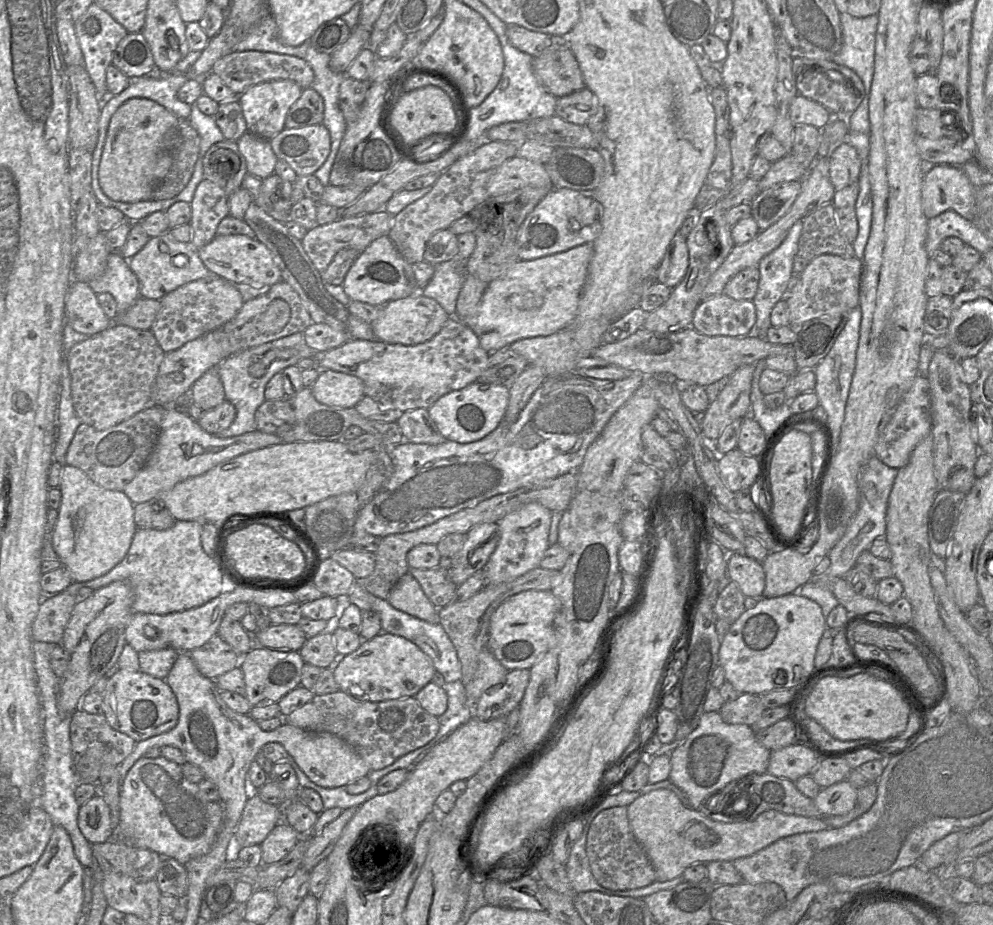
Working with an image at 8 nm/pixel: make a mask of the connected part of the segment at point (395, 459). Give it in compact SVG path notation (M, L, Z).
M640 371L631 372L632 373L628 377L620 380L597 379L578 373L567 373L557 377L546 378L533 393L525 407L521 410L515 422L507 424L502 419L494 431L475 442L457 443L447 440L438 445L429 445L414 444L408 441L403 441L396 446L388 448L389 455L394 466L393 474L384 483L382 488L372 497L372 499L359 511L354 525L354 536L364 537L366 535L373 535L378 538L383 538L392 534L415 531L427 525L431 525L438 520L457 513L463 509L472 508L480 502L493 496L512 492L519 488L534 488L563 474L577 472L583 462L583 458L589 446L598 438L613 414L643 383L645 377L644 374L642 374Z

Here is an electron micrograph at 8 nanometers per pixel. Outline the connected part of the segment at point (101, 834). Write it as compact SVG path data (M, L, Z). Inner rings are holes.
M95 795L80 806L78 827L91 844L104 843L111 838L113 828L110 810L102 796Z

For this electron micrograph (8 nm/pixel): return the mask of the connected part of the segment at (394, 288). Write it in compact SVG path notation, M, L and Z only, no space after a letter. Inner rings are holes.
M387 235L375 239L359 254L346 274L342 287L351 300L376 307L419 292L412 265L401 256Z

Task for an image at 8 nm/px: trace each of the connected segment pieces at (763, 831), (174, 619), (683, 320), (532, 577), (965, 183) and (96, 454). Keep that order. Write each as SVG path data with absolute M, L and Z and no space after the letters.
M665 788L650 791L635 799L627 807L627 816L636 840L651 861L658 882L681 876L686 868L695 863L733 862L751 856L781 838L829 828L823 817L790 815L777 810L767 810L753 821L714 821L698 810L684 806L673 791Z
M226 591L202 606L173 612L165 615L135 612L125 631L126 643L137 652L173 648L177 652L189 652L205 644L217 634L225 610L239 599L232 598L232 592Z
M713 205L701 212L697 212L697 224L686 238L689 265L682 281L672 288L667 301L654 311L647 312L642 324L643 329L657 332L676 332L692 325L693 315L700 304L701 294L711 275L726 259L734 241L731 235L731 227L726 222L726 210Z
M536 567L516 579L499 584L487 584L466 600L456 600L438 608L440 624L457 652L461 664L461 679L467 685L478 668L479 654L488 646L489 622L493 612L510 596L526 590L551 590L560 582L560 571Z
M934 165L922 181L923 213L927 219L931 219L947 210L953 210L964 219L972 221L975 213L975 190L959 167Z
M153 406L103 431L81 423L67 451L66 464L81 469L105 489L124 491L152 454L165 411L166 406Z

